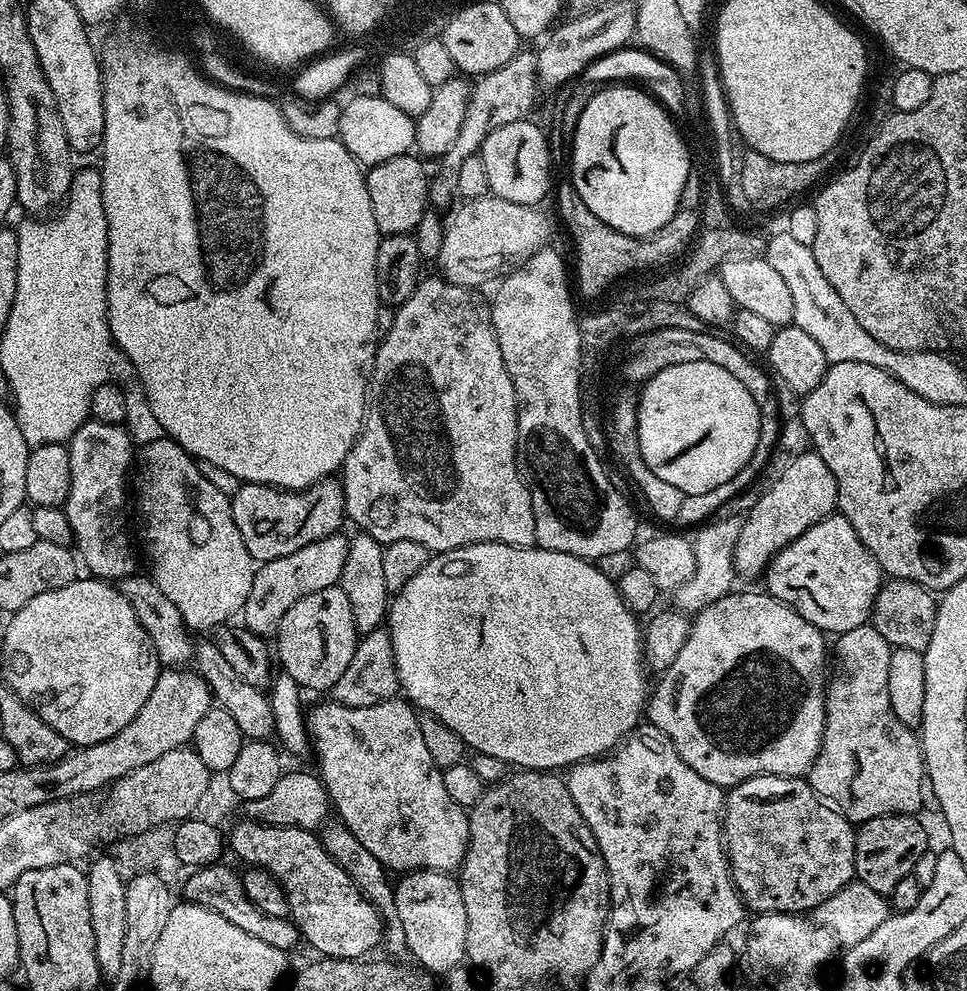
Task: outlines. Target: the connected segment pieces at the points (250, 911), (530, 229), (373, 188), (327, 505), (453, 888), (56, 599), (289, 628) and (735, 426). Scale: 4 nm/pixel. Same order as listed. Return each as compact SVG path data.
M217 862L208 865L206 868L195 869L183 881L183 888L183 899L187 903L197 904L206 910L212 910L214 914L220 914L222 918L226 918L226 922L238 926L238 930L250 934L250 938L258 938L258 942L267 942L269 946L274 946L285 954L291 953L291 948L296 943L298 945L301 943L302 937L297 932L296 925L292 923L291 919L288 916L270 918L270 914L262 914L262 910L258 910L258 906L254 906L254 902L250 902L250 898L246 898L243 879L239 875L235 876L224 865L224 862Z
M491 194L483 196L482 198L474 198L473 200L464 200L461 203L461 208L453 214L452 217L447 217L444 226L444 237L442 238L442 250L438 254L438 258L435 263L438 265L439 275L443 276L444 279L451 282L451 284L460 284L463 288L470 288L473 290L479 289L481 286L479 284L484 284L487 280L495 281L497 278L503 278L508 275L509 272L514 268L519 268L525 260L531 258L535 252L539 252L541 248L545 247L549 243L548 240L548 220L539 211L539 207L533 206L531 204L519 204L518 202L506 202L506 198L498 198Z
M409 154L378 162L367 169L364 181L370 194L370 206L374 206L374 222L378 222L378 230L384 236L415 233L422 214L429 211L430 172L424 169L423 163L419 155Z
M329 478L311 484L300 492L290 492L286 488L272 488L269 484L241 483L238 494L230 497L234 526L238 526L238 534L242 534L242 542L246 542L246 550L250 550L253 561L263 562L274 558L286 558L286 554L294 554L294 550L302 550L302 546L310 546L310 542L318 542L327 536L335 536L346 524L344 510L344 485L339 479Z
M421 870L409 872L399 877L395 885L396 909L398 922L402 922L402 934L406 934L406 942L411 959L416 959L421 969L429 974L447 974L465 963L466 957L466 902L462 902L462 890L459 879L447 872L429 872Z
M78 578L70 582L70 586L30 598L26 606L7 617L8 625L4 628L3 683L18 694L23 704L36 711L46 726L54 726L72 746L114 738L114 734L146 706L150 690L154 690L154 682L158 682L162 671L154 646L146 630L142 630L142 622L138 622L119 587L106 580L87 579Z
M337 586L314 590L314 594L298 598L298 602L294 602L294 606L290 606L286 614L282 614L282 622L274 637L274 652L279 667L290 674L290 678L294 678L301 689L313 688L316 692L327 693L334 682L338 682L338 678L346 674L350 658L354 658L357 639L350 598L346 598L344 591Z
M700 360L658 370L658 374L651 376L639 389L636 417L636 441L646 466L650 466L650 470L654 470L662 482L678 486L685 496L706 494L729 482L750 462L755 447L760 443L761 401L756 400L754 394L750 394L750 390L746 390L746 386L742 386L734 374L730 374L730 370L714 366L714 362Z

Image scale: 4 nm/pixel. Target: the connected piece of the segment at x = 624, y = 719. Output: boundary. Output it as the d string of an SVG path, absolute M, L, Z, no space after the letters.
M471 544L470 546L455 548L449 552L437 552L428 559L426 566L422 566L422 570L418 570L418 574L414 574L414 578L410 578L410 582L406 582L406 586L402 586L402 590L391 597L386 617L386 631L390 634L392 661L396 663L396 673L400 679L399 691L421 713L438 718L443 724L450 726L450 730L454 730L454 734L458 734L458 738L462 738L462 742L473 753L481 752L482 754L490 754L494 758L502 758L507 764L515 766L520 770L560 770L556 768L567 770L573 764L580 764L584 760L594 760L601 756L607 756L609 752L613 751L619 744L637 731L638 725L645 715L646 705L650 697L650 680L648 684L647 678L644 677L646 665L644 663L642 624L641 621L638 622L636 620L639 620L637 613L633 612L625 600L620 597L617 581L606 578L606 575L602 574L602 571L591 560L583 560L581 556L562 554L561 552L546 550L539 546L535 548L515 548L505 544Z

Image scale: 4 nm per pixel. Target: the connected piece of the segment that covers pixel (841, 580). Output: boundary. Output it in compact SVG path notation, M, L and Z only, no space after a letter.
M839 514L810 526L793 544L768 563L766 591L775 600L789 604L806 622L825 634L839 634L869 623L882 573L874 554L862 546L854 526Z

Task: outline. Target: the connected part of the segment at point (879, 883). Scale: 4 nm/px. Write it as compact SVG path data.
M915 815L879 816L870 818L856 828L856 849L854 850L855 879L861 884L878 890L886 898L891 897L894 886L902 878L912 875L918 858L929 851L928 832L916 821Z

